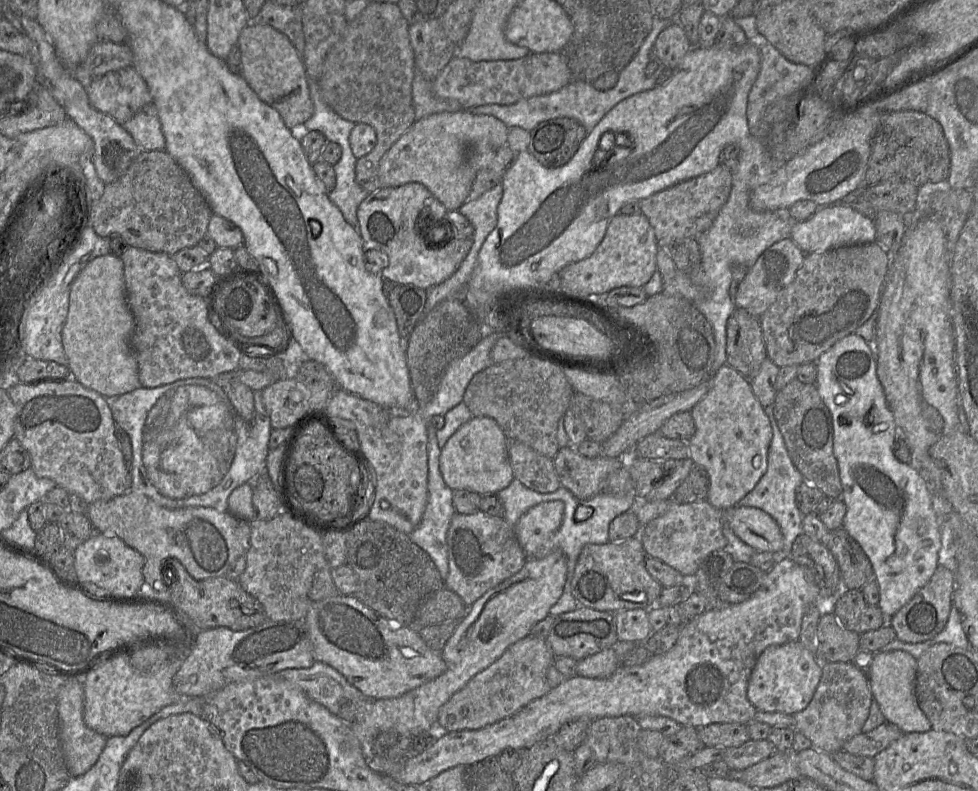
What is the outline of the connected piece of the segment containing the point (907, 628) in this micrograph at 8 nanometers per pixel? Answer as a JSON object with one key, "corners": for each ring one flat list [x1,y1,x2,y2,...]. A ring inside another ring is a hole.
{"corners":[[939,564,931,579,890,619,896,638,906,643,920,643,933,639,945,627,952,608,955,574]]}

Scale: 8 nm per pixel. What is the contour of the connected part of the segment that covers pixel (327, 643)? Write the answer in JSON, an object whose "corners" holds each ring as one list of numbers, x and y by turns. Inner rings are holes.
{"corners":[[339,594,337,596,328,597,313,603,313,605,308,610,305,616,305,624,308,629,310,641,312,643,313,648,313,657,315,662,323,662,328,664,329,666,336,669,340,672,350,684,352,684,355,688,361,691,365,696,373,698,373,699,386,699,386,698,396,698,404,693,413,690,435,678,443,674,447,665,442,657,441,651,434,651,430,649,425,642,422,640,419,629,414,626,401,626,392,621,389,621,385,617,382,617,379,613,366,606,363,602,361,602,355,595,342,595]]}

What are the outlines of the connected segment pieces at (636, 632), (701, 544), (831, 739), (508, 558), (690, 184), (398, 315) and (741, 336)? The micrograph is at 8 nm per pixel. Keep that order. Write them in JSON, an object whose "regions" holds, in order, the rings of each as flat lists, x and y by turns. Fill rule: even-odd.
{"regions":[[[624,609,614,613,618,641,643,643,652,634,648,610]],[[672,497,667,512,641,529,639,538,646,555,663,561,687,579,691,579,705,557,715,550,724,549,727,544,723,534,722,512,707,499,681,504]],[[822,662,822,675,808,706,795,713,794,729,811,740,813,747,833,755,844,743,862,732,872,693,866,671,854,662]],[[481,510,468,515,455,513,447,532,447,545,449,574,444,587,457,593,468,607,489,589,518,573,527,561,527,555,514,534,514,528,503,517,490,516]],[[724,164,700,176,682,181,639,201,641,213,651,224,658,246,665,247,680,238,698,238,713,223,727,202,732,186,732,174]],[[408,284,396,285,388,302,393,309,400,336,407,339,425,314,427,290]],[[735,308,726,324,727,364,750,378,768,357,760,319,743,308]]]}

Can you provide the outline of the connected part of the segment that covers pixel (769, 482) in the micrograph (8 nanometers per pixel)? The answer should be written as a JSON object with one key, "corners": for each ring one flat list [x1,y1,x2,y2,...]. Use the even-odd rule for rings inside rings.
{"corners":[[774,403,764,408,770,419,773,438,768,452,768,467,756,486,736,506,760,508,768,513,778,523,783,535,783,548,779,553,773,553,778,558,790,557,791,548,797,536,803,533,802,518,796,502,797,488,805,481,804,476,793,464,786,448,782,433,774,416]]}

